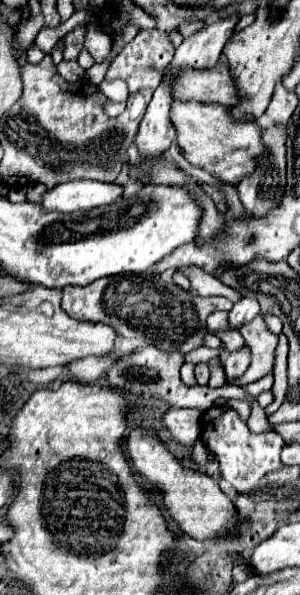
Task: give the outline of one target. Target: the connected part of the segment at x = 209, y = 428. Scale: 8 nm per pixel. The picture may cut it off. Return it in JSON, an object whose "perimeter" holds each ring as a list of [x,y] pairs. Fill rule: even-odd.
{"perimeter":[[[212,407],[204,413],[202,441],[208,447],[208,451],[220,459],[222,479],[232,483],[238,493],[248,493],[252,487],[262,485],[266,473],[284,467],[280,463],[280,449],[284,445],[284,439],[276,433],[252,433],[246,421],[242,421],[242,417],[232,409]]]}

